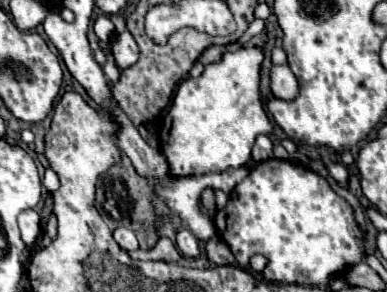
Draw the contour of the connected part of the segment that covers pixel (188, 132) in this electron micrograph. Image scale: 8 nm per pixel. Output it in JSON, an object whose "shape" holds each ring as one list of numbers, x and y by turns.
{"shape":[[240,48,238,52,226,52,222,62,208,64,200,78,184,78,174,94,172,106,160,126,160,150,168,160,172,176,204,176,212,172,224,172,228,168,240,168,250,160,250,152,258,134,272,134,272,124,262,108,260,100,260,48]]}

